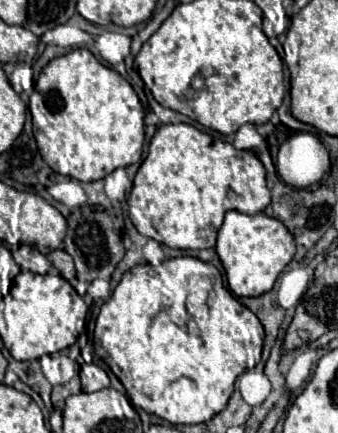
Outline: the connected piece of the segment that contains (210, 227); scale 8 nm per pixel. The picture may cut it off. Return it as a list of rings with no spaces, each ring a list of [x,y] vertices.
[[[165,124],[159,126],[149,154],[135,174],[129,194],[129,218],[135,228],[169,248],[213,248],[223,216],[229,210],[243,214],[259,214],[271,202],[269,188],[265,184],[265,168],[261,160],[249,150],[237,150],[233,144],[209,136],[191,124]]]

